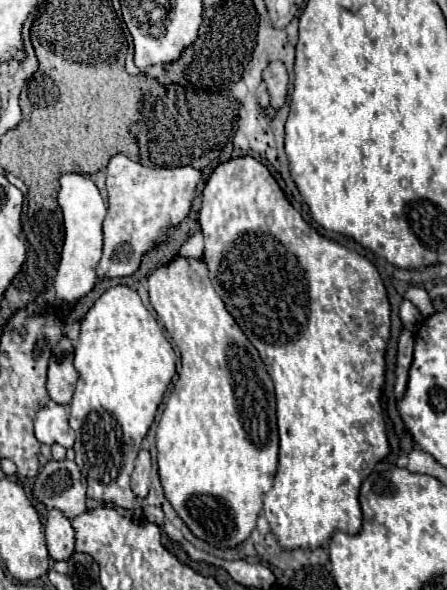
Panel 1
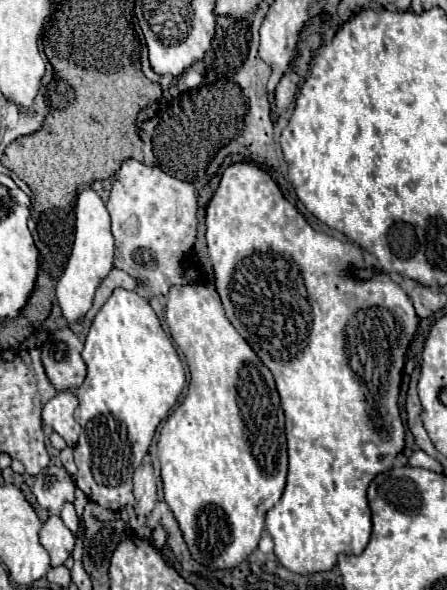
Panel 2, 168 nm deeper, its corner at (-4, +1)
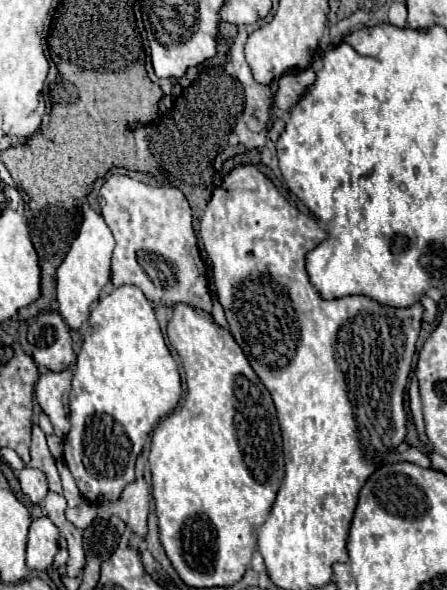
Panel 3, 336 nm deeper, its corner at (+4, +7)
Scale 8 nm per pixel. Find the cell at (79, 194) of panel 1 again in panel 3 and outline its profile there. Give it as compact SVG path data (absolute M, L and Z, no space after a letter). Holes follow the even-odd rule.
M85 207L83 211L83 225L73 241L65 261L57 269L57 301L59 301L59 311L67 325L73 331L79 331L83 323L87 323L89 313L91 313L91 303L99 299L101 291L109 285L109 267L111 267L111 253L115 247L115 239L105 225L103 217L95 213L91 207Z

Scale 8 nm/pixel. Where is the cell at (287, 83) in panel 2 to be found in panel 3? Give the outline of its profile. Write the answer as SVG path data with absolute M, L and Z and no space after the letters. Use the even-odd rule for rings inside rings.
M311 67L297 71L297 73L283 75L277 85L275 105L281 111L291 111L291 107L295 107L295 103L299 103L299 99L305 95L307 87L311 87L313 81L315 81L315 71Z

